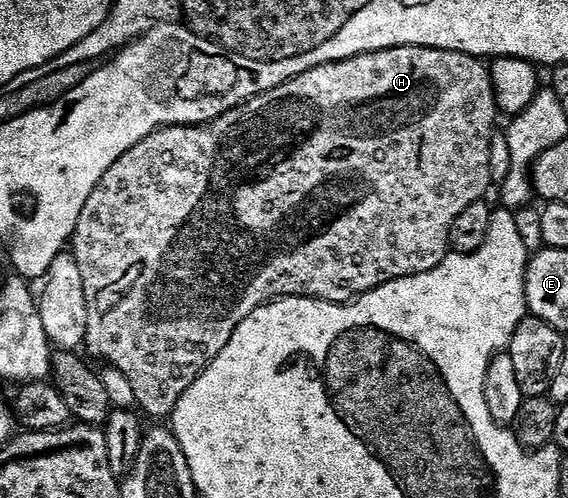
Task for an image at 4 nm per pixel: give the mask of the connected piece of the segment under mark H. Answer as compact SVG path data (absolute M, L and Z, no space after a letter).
M403 45L393 49L383 49L377 53L363 53L345 61L327 61L325 65L314 67L262 95L251 97L249 101L243 101L238 107L226 111L218 119L207 121L205 125L170 125L167 129L157 129L146 139L142 139L142 143L130 147L130 151L126 151L126 155L122 155L122 159L118 159L118 163L114 163L114 167L110 167L110 171L106 171L106 175L102 175L102 179L96 184L94 191L90 191L90 199L86 199L86 207L82 207L82 216L78 218L78 227L70 242L70 254L76 260L85 289L86 331L84 345L86 350L88 349L87 356L89 358L101 357L102 360L108 361L104 363L120 371L126 379L130 379L136 392L136 404L141 410L144 408L152 417L168 419L171 418L174 407L178 407L178 399L182 399L184 392L196 382L198 375L202 375L204 368L214 359L218 359L218 355L222 355L222 347L226 347L226 343L230 343L234 331L258 307L267 305L270 301L279 301L282 297L316 297L320 301L342 305L391 281L397 281L410 275L422 275L426 271L434 271L434 267L442 264L450 252L448 236L450 235L450 227L454 227L454 219L458 219L458 215L462 215L462 211L466 211L466 207L470 207L470 203L485 200L489 196L487 194L488 188L493 188L494 184L489 170L489 156L491 135L496 125L494 124L496 117L498 118L498 110L496 96L492 92L490 69L481 58L471 57L468 53L459 53L458 51L431 49L428 45Z

